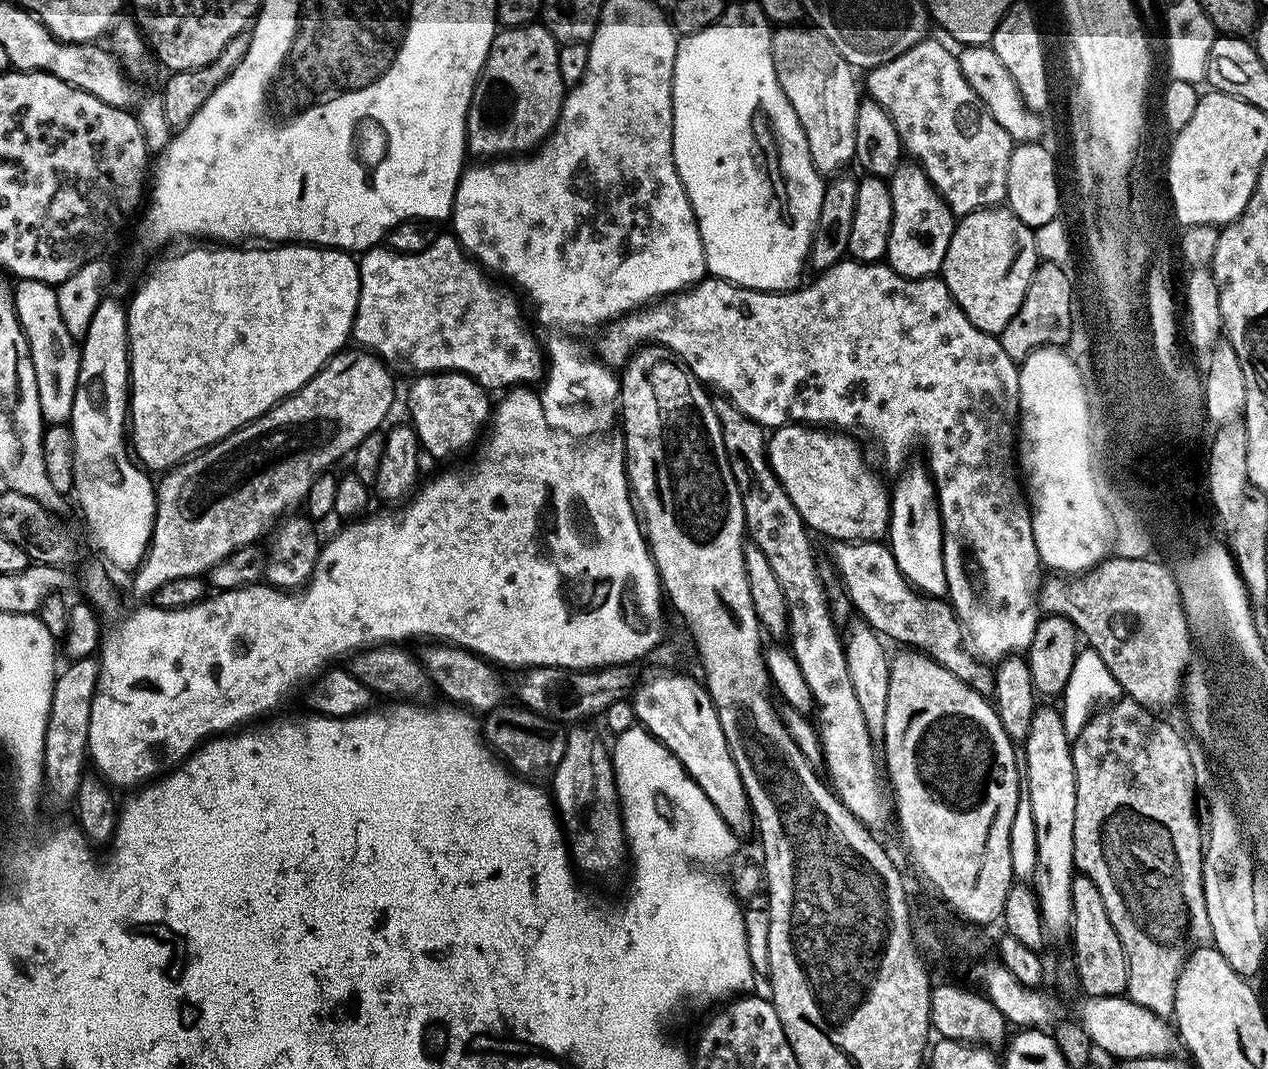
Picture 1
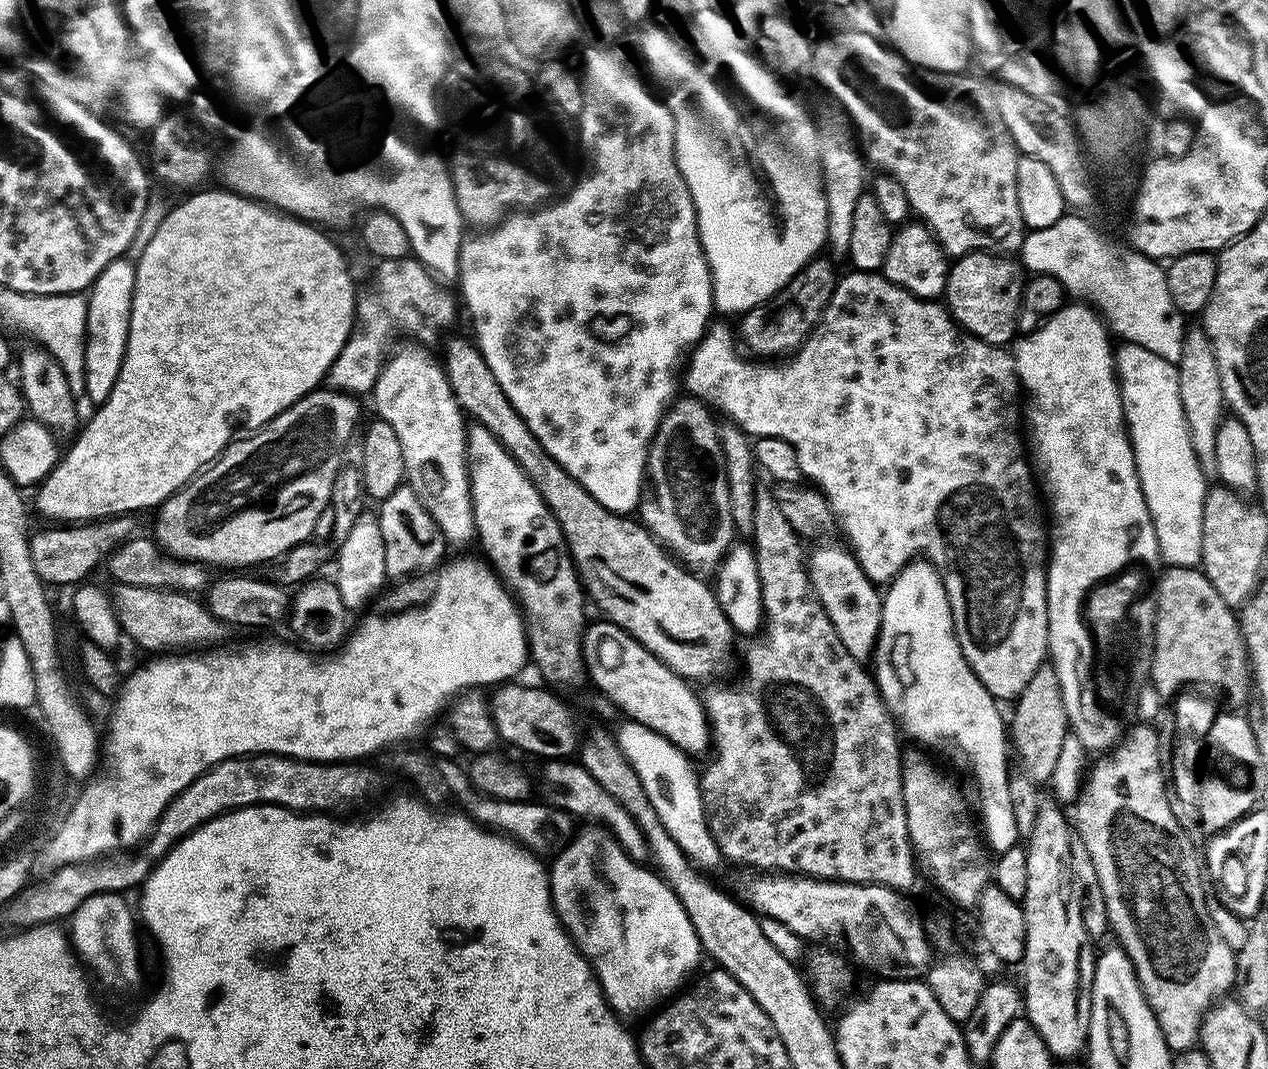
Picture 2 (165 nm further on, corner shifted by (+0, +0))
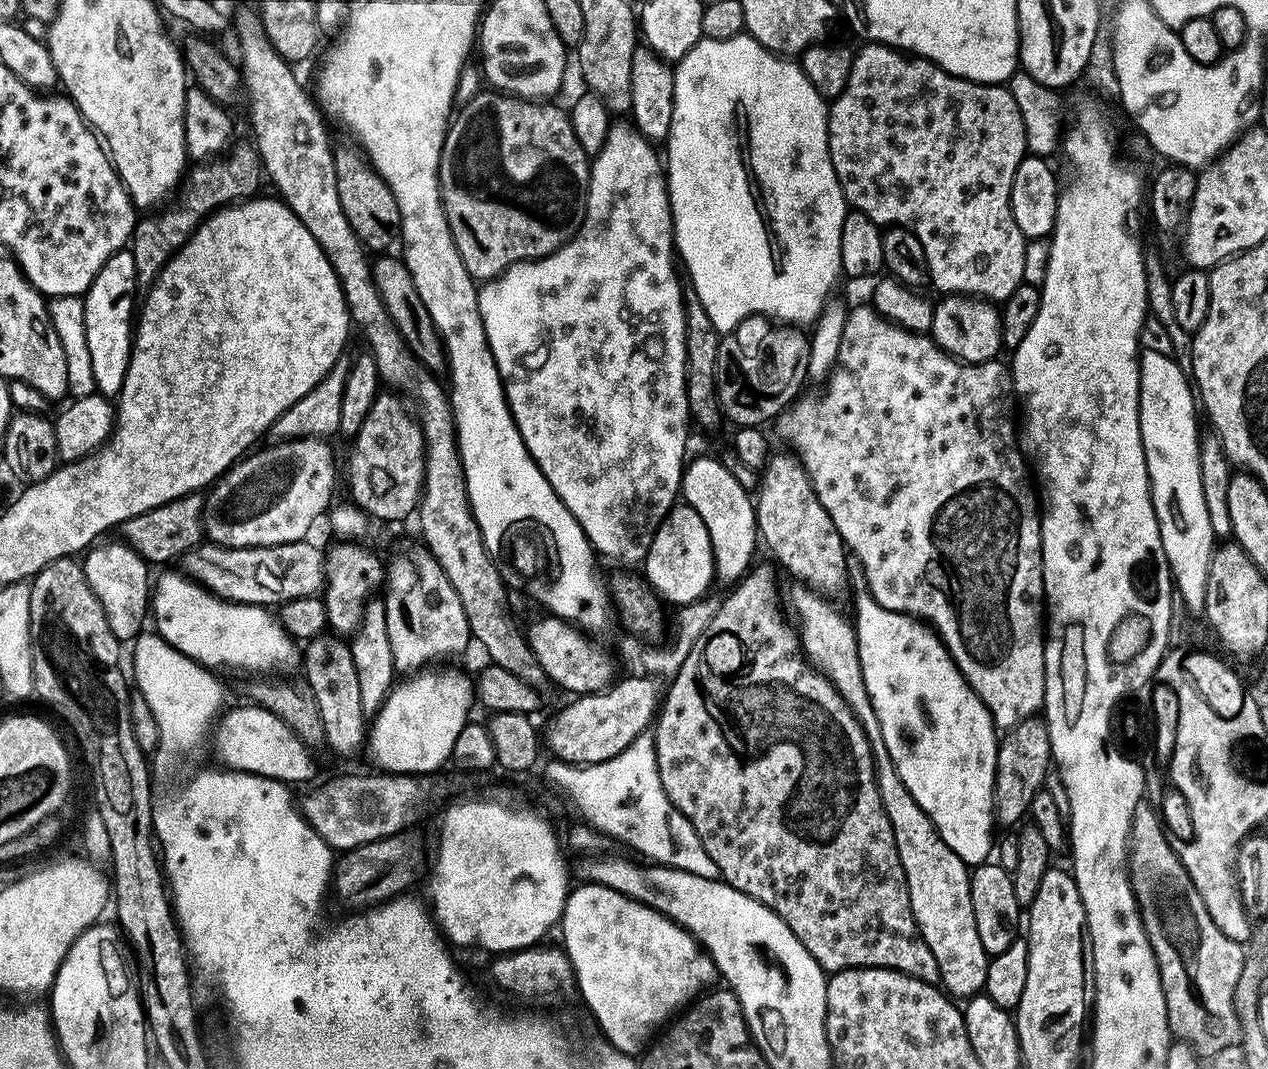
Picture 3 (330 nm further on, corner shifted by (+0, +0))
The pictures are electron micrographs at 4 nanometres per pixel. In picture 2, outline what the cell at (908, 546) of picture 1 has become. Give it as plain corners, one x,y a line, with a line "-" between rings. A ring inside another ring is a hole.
923,558
906,565
883,593
875,660
876,688
899,731
928,748
945,744
968,763
976,783
976,796
980,799
978,820
987,847
996,854
1017,847
1021,836
1014,822
1007,785
1010,740
1006,735
1006,720
1000,717
1001,705
996,697
982,686
966,662
956,637
944,579
936,567

